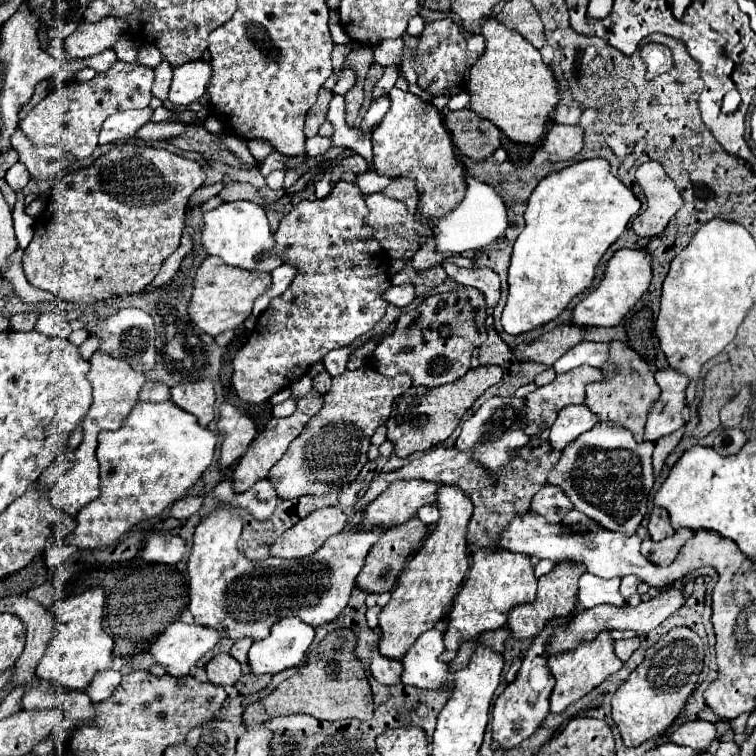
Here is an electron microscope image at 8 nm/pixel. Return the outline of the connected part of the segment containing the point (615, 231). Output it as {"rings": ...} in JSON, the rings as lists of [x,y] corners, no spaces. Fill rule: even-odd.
{"rings":[[[603,158],[583,160],[545,176],[527,202],[525,230],[513,246],[509,298],[501,316],[505,332],[517,336],[555,320],[575,296],[591,288],[599,260],[639,208],[639,198],[611,174]]]}

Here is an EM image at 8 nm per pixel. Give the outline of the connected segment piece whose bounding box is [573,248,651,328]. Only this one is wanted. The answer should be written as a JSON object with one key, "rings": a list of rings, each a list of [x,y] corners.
{"rings":[[[637,248],[617,250],[613,254],[613,258],[607,262],[605,278],[601,280],[597,290],[587,294],[575,306],[573,322],[581,324],[581,326],[601,326],[601,328],[619,326],[625,312],[629,312],[637,304],[637,300],[647,292],[649,280],[651,280],[651,254],[645,248],[641,248],[641,250],[637,250]]]}

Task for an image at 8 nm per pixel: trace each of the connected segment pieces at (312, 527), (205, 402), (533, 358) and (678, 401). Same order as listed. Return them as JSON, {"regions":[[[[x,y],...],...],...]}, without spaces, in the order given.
{"regions":[[[[325,506],[311,512],[307,518],[299,520],[293,528],[281,534],[271,546],[271,556],[279,558],[303,558],[311,556],[323,542],[341,532],[347,526],[347,516],[341,508]]],[[[193,380],[177,384],[175,388],[171,388],[171,400],[179,408],[197,416],[197,422],[201,426],[207,426],[213,420],[215,390],[211,380]]],[[[557,326],[555,330],[539,336],[531,344],[519,344],[513,352],[515,358],[523,362],[541,362],[553,366],[571,346],[577,346],[583,340],[581,326]]],[[[665,368],[655,372],[655,380],[661,388],[661,394],[657,404],[649,410],[645,424],[645,440],[649,442],[657,442],[685,424],[681,412],[685,408],[685,388],[689,378],[679,370]]]]}

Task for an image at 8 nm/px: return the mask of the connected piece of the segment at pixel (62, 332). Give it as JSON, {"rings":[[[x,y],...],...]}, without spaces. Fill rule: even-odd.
{"rings":[[[47,312],[47,314],[39,314],[37,322],[35,322],[35,332],[39,334],[47,334],[47,336],[59,336],[59,338],[69,338],[71,328],[69,328],[69,320],[65,312]]]}

